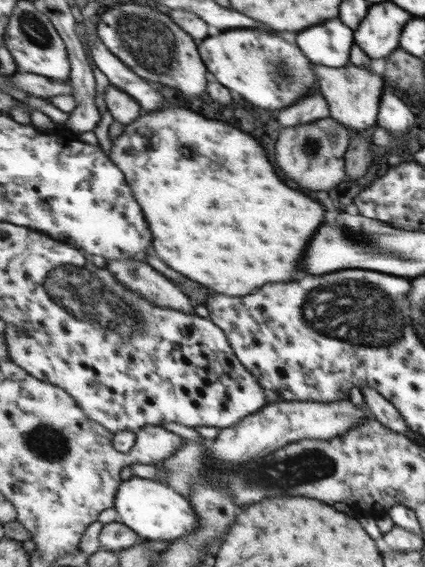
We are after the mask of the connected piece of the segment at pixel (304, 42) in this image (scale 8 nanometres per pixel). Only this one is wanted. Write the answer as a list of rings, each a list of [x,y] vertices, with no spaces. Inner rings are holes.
[[[329,19],[329,23],[301,31],[297,43],[301,43],[301,49],[315,65],[342,68],[352,61],[356,30],[341,19]]]

